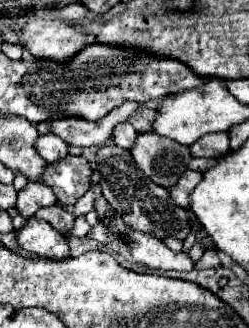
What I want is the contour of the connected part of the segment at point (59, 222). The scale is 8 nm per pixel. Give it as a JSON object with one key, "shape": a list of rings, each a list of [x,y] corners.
{"shape":[[[55,205],[55,207],[45,207],[35,213],[37,219],[43,219],[51,223],[57,231],[61,231],[67,239],[73,239],[73,225],[75,225],[75,215],[69,213],[65,207]]]}

